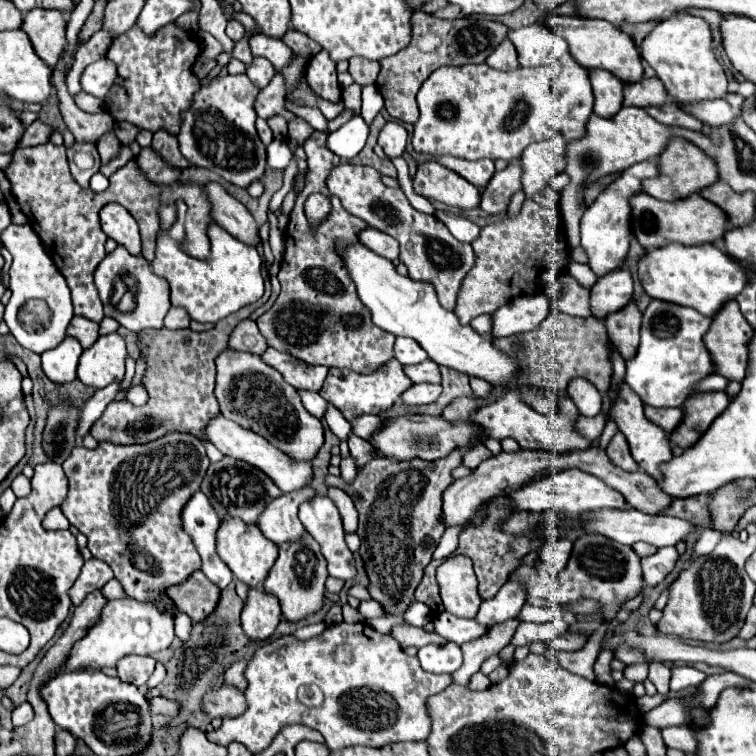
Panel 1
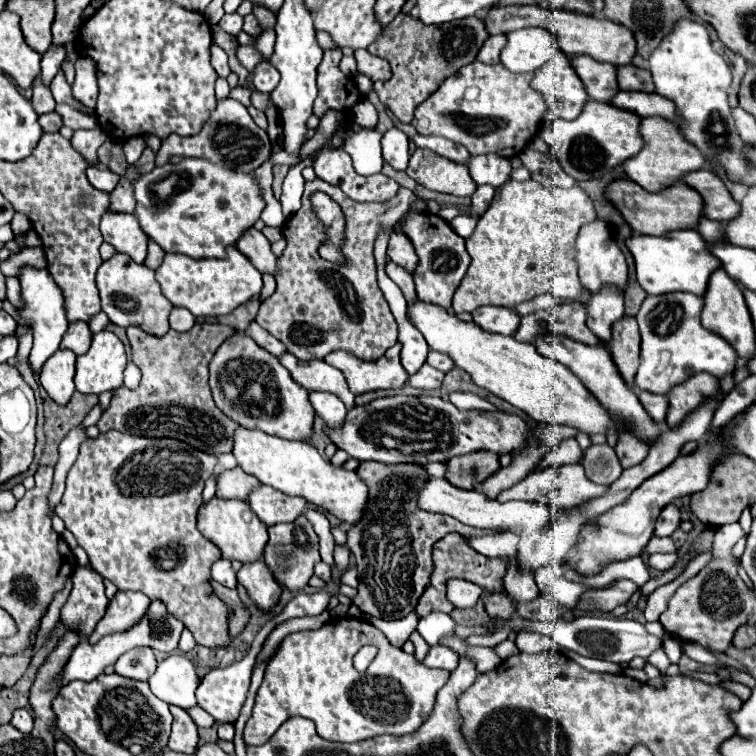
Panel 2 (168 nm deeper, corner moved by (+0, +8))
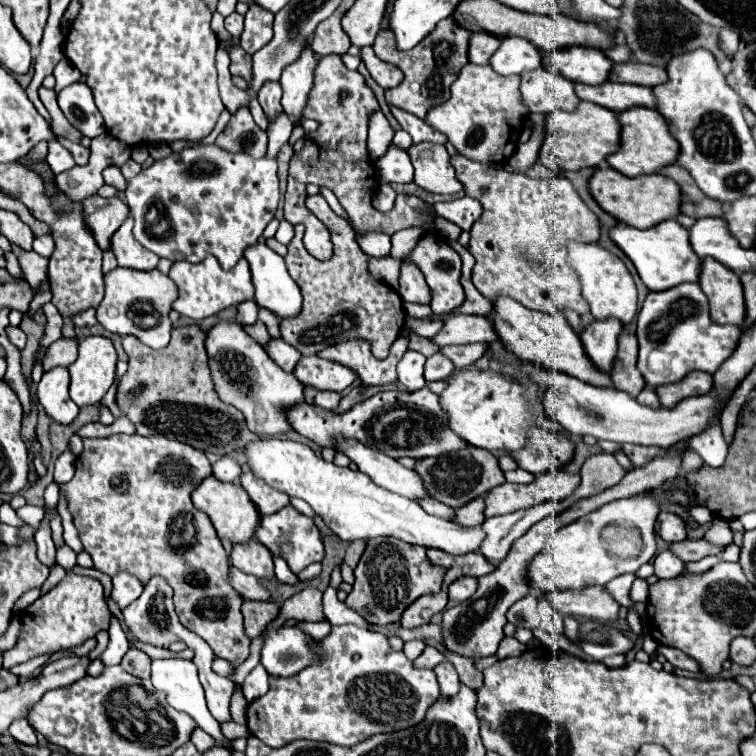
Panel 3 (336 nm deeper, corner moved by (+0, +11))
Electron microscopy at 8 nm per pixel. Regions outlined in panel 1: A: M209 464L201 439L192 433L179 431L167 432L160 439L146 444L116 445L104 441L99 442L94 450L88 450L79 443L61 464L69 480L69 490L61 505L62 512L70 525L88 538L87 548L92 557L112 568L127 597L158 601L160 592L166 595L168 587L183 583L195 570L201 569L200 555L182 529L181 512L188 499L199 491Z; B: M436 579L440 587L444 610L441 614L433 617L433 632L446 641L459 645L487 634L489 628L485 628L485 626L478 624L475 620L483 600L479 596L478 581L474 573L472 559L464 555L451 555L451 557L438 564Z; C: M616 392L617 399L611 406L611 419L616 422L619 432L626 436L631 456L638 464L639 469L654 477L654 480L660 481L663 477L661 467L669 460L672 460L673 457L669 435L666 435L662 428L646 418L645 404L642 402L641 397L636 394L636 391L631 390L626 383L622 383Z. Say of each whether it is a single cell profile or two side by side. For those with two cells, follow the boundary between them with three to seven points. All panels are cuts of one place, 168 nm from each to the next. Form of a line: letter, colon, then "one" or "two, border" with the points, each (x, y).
A: one
B: two, border (443, 610), (459, 617), (474, 619)
C: one

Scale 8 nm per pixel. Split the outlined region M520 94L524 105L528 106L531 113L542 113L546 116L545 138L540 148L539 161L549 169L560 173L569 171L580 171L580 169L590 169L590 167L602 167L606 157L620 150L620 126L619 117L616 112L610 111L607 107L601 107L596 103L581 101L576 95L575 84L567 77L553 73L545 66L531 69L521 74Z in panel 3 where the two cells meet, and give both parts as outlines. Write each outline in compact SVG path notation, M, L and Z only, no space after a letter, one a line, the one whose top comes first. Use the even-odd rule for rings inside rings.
M545 66L521 74L520 94L531 113L549 115L553 111L572 111L580 104L575 84Z
M581 101L576 110L553 111L546 116L545 138L540 148L539 161L560 173L602 167L606 157L620 150L621 130L616 112L596 103Z

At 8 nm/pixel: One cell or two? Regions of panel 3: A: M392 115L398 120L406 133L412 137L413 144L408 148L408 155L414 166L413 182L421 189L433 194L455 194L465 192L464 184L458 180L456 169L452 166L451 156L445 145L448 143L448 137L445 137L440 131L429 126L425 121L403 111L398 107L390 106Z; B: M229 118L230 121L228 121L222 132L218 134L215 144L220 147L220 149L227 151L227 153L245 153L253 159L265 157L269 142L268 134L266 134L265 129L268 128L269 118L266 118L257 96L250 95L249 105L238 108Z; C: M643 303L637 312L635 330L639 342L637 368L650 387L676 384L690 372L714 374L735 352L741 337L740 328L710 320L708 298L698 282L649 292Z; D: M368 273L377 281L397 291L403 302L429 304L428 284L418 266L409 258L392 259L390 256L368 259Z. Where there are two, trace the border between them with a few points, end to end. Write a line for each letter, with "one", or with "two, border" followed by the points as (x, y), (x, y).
A: two, border (413, 144), (415, 142), (429, 141), (444, 145)
B: two, border (247, 106), (253, 120), (264, 130)
C: one
D: two, border (401, 260), (396, 278), (397, 290)

